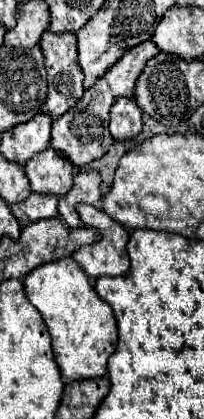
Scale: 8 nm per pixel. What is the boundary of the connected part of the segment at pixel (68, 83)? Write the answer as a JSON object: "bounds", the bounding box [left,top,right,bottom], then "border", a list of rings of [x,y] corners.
{"bounds":[40,30,84,116],"border":[[[46,30],[42,34],[40,40],[44,58],[46,58],[46,70],[48,70],[48,98],[42,106],[42,112],[50,114],[50,116],[60,116],[64,114],[70,106],[74,106],[82,94],[84,94],[84,72],[80,70],[78,64],[78,42],[76,42],[76,34],[52,34],[50,30]]]}

